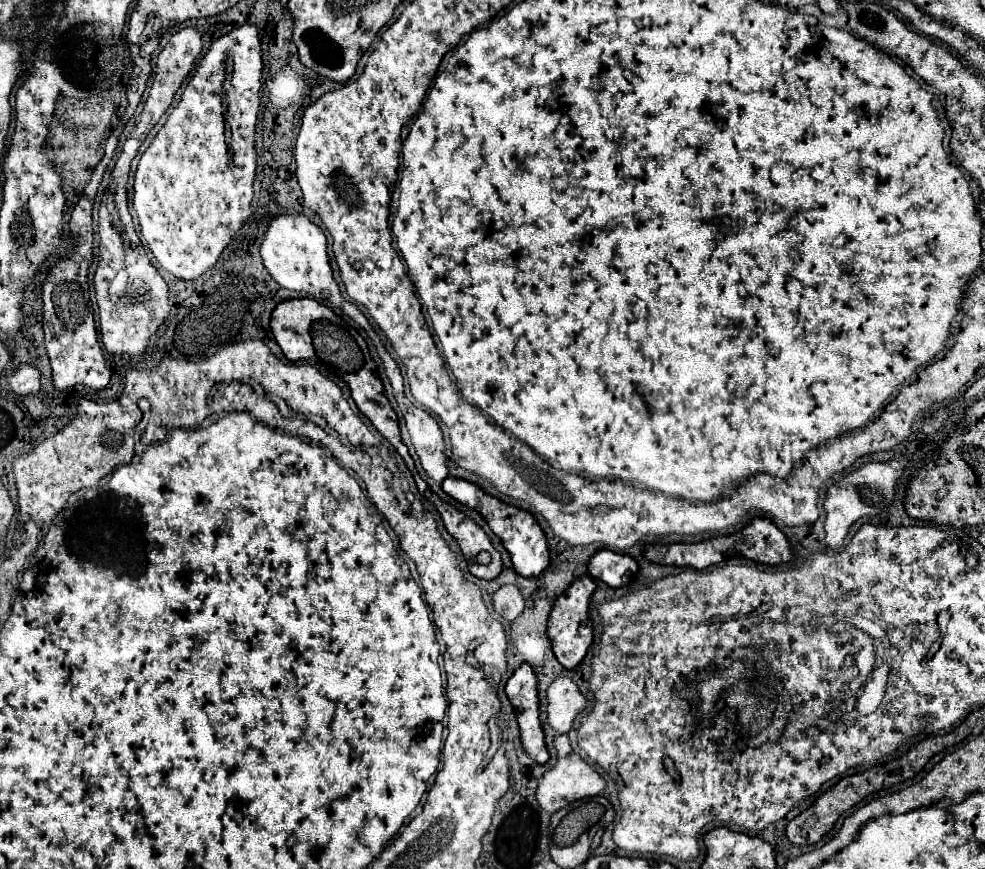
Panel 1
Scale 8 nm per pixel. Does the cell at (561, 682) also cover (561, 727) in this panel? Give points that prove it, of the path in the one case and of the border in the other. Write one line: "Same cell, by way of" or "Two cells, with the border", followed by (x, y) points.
Same cell, by way of (563, 705)

